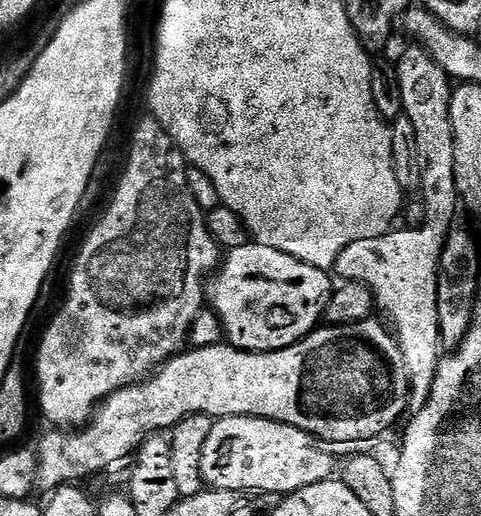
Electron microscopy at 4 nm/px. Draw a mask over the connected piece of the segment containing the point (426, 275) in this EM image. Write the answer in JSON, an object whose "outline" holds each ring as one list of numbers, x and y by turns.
{"outline":[[409,44,395,65,399,92,403,92,403,116,411,120,415,128,415,156,421,173,421,220,419,224,406,225,406,230,393,228,378,238,347,244,347,248,339,252,335,274,341,280,361,283,373,295,376,309,385,313,384,321,395,335,409,382,408,409,416,412,429,399,431,384,443,357,435,304,437,269,445,238,454,229,453,217,459,207,455,184,455,132,451,132,453,86,449,74,419,45]]}

